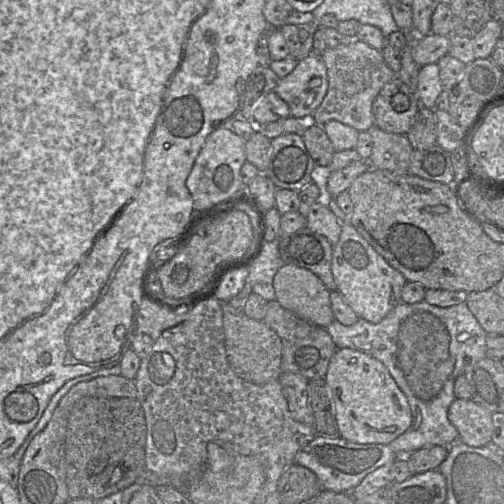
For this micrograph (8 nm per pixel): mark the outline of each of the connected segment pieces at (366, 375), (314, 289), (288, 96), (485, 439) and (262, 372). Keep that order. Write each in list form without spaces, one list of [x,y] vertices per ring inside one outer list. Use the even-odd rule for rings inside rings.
[[[350,348],[337,349],[325,376],[339,435],[358,444],[388,445],[412,421],[408,400],[387,367],[378,359]]]
[[[284,264],[273,279],[276,301],[298,317],[326,328],[334,320],[330,291],[306,268]]]
[[[311,53],[298,61],[296,67],[279,79],[274,92],[289,107],[296,119],[312,117],[328,89],[326,65],[321,54]]]
[[[456,398],[448,409],[448,419],[459,433],[459,440],[472,447],[491,443],[492,413],[471,399]]]
[[[228,302],[221,303],[225,350],[231,369],[242,379],[254,384],[266,384],[279,380],[282,375],[282,342],[264,321],[247,317],[242,309],[235,309]]]

